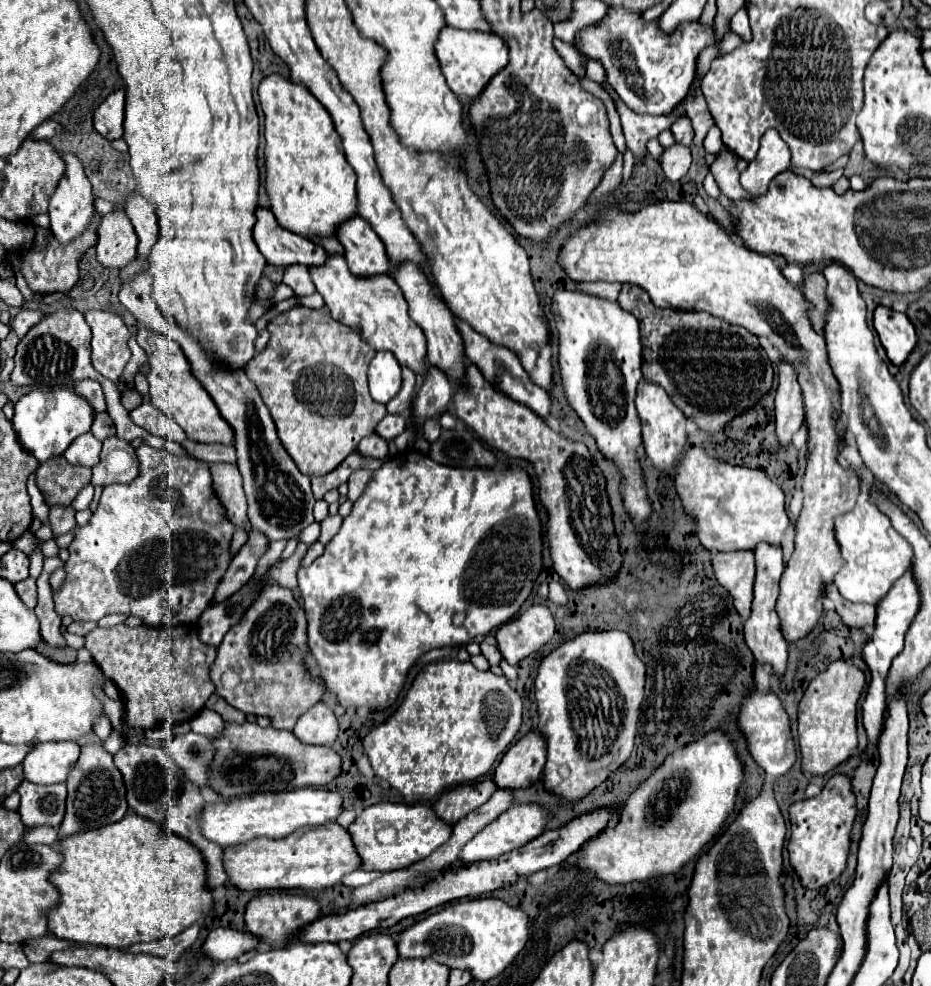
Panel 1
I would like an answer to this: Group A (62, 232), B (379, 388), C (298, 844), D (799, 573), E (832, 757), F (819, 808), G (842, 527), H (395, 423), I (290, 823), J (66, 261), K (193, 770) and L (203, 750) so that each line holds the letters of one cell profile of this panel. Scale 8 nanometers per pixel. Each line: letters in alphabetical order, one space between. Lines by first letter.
A
B
C
D
E
F
G
H
I
J
K L

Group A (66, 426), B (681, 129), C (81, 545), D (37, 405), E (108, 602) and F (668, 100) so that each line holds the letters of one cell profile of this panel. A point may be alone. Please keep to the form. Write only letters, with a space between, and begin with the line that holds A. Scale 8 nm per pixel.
A D
B
C E
F

